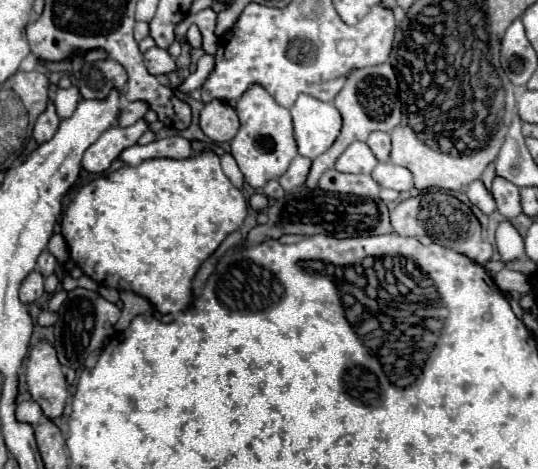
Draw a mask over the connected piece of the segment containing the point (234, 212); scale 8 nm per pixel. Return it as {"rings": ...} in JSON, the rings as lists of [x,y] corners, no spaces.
{"rings":[[[204,150],[196,156],[190,156],[190,158],[180,158],[180,160],[174,160],[174,158],[150,158],[150,160],[144,160],[140,166],[122,166],[114,172],[108,172],[108,174],[102,174],[98,176],[96,180],[92,180],[90,184],[82,186],[80,192],[76,194],[76,198],[70,202],[68,208],[63,212],[62,216],[62,236],[68,244],[68,250],[70,250],[70,258],[74,260],[76,266],[80,266],[84,270],[84,274],[88,274],[92,280],[100,282],[100,284],[106,284],[110,288],[116,288],[116,290],[132,290],[144,298],[148,298],[152,302],[152,306],[162,312],[162,314],[168,314],[168,312],[182,312],[190,300],[190,290],[192,290],[192,280],[200,268],[200,264],[210,258],[216,248],[222,244],[222,240],[240,228],[240,224],[244,222],[246,218],[246,200],[242,196],[242,192],[238,188],[232,186],[232,182],[226,178],[226,174],[222,172],[220,168],[220,158],[212,152],[212,150]]]}

